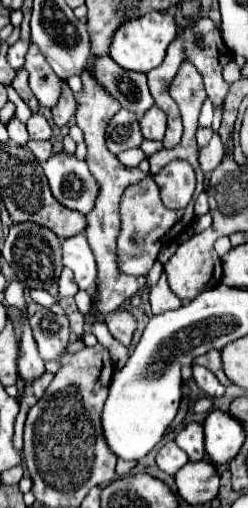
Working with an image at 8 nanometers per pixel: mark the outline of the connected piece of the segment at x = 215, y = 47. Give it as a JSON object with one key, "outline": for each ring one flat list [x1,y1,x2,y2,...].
{"outline":[[198,18,194,20,188,28,180,28,178,30,178,36,174,40,174,44,170,44,168,48,168,54,166,54,166,60,154,68,154,72,148,72,148,86,150,86,150,92,152,92,152,98,156,102,156,106,160,110,164,110,164,114,168,116,168,130,166,130,166,136,164,136,164,148,174,148,180,138,182,138,182,118,180,118,180,110,178,110,178,104,172,100,170,92,168,92,168,86,172,82,172,78,176,76,182,60,192,60,192,64,198,68,198,72,202,74,204,78,204,86,206,86,206,92,210,94,214,106,222,106,224,98,226,98,226,92,228,92,228,84,222,80,222,66,230,60,230,50,226,48,224,40,222,40,222,34,220,34,220,28,214,26,214,22,210,18]]}

